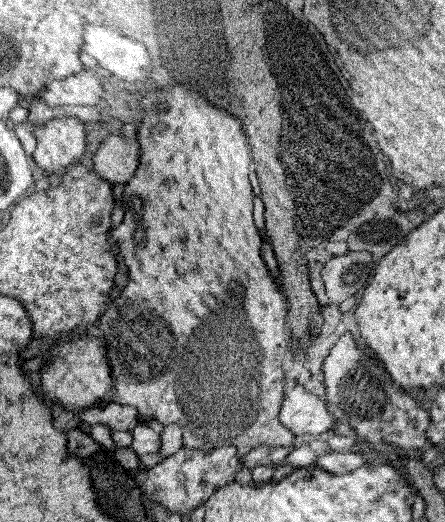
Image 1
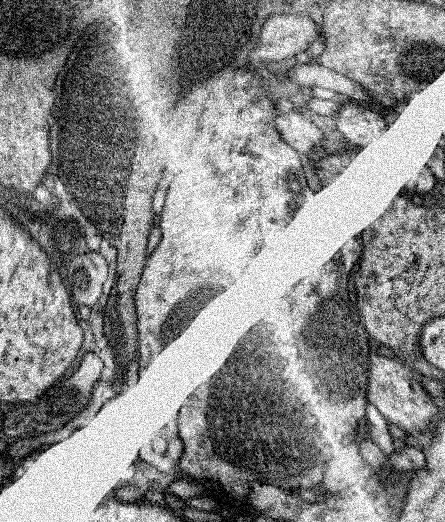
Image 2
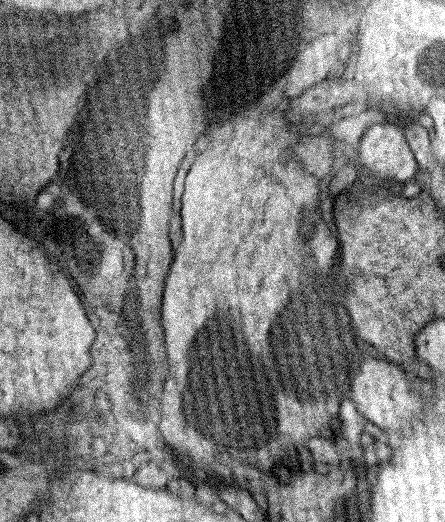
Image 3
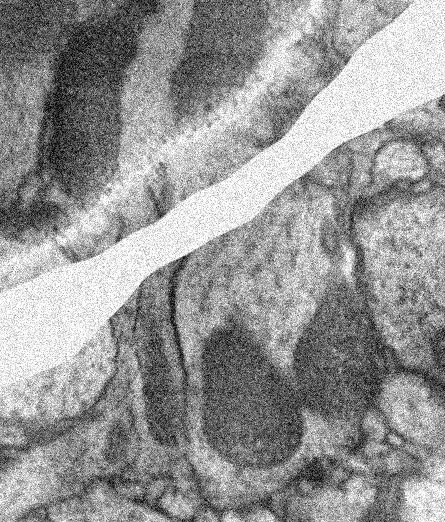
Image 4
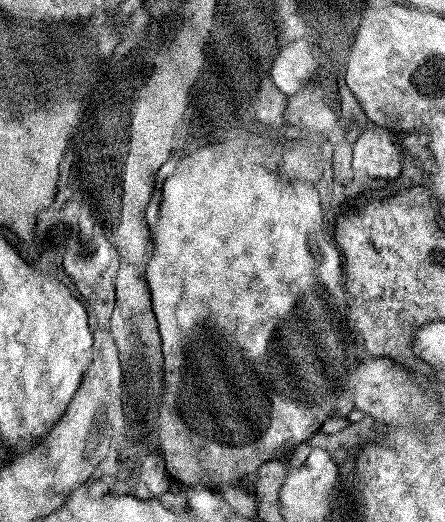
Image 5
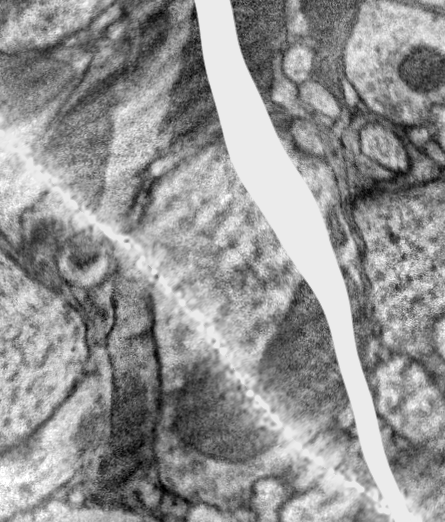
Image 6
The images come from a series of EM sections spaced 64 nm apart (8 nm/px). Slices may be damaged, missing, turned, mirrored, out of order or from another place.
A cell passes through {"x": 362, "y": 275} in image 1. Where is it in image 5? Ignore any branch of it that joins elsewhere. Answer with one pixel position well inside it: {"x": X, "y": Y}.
{"x": 87, "y": 260}

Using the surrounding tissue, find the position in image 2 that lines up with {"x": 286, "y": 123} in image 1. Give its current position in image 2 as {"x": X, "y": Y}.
{"x": 132, "y": 112}

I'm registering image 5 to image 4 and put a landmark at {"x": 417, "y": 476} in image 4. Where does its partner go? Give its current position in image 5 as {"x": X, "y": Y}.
{"x": 370, "y": 445}

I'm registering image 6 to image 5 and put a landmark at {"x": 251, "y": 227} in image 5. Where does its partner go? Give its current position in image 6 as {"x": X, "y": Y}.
{"x": 231, "y": 213}

